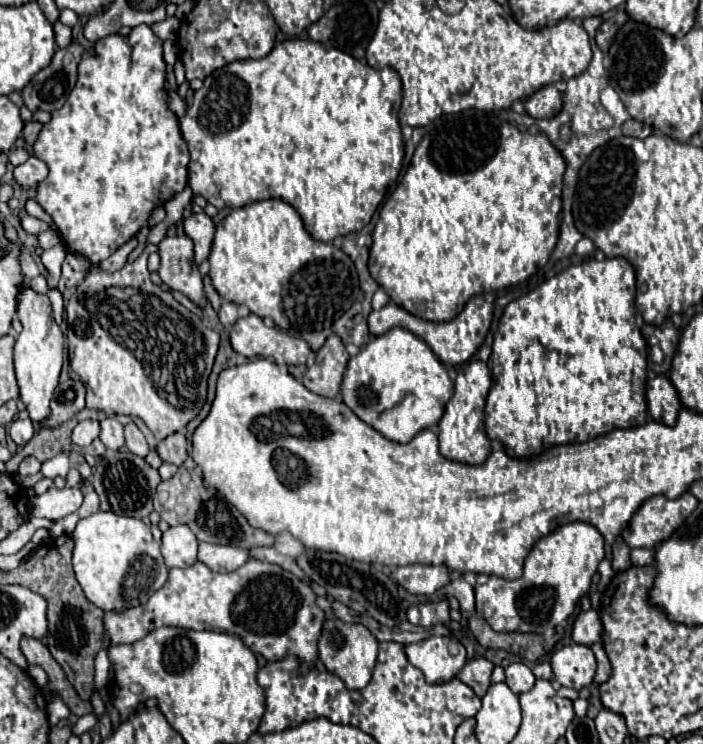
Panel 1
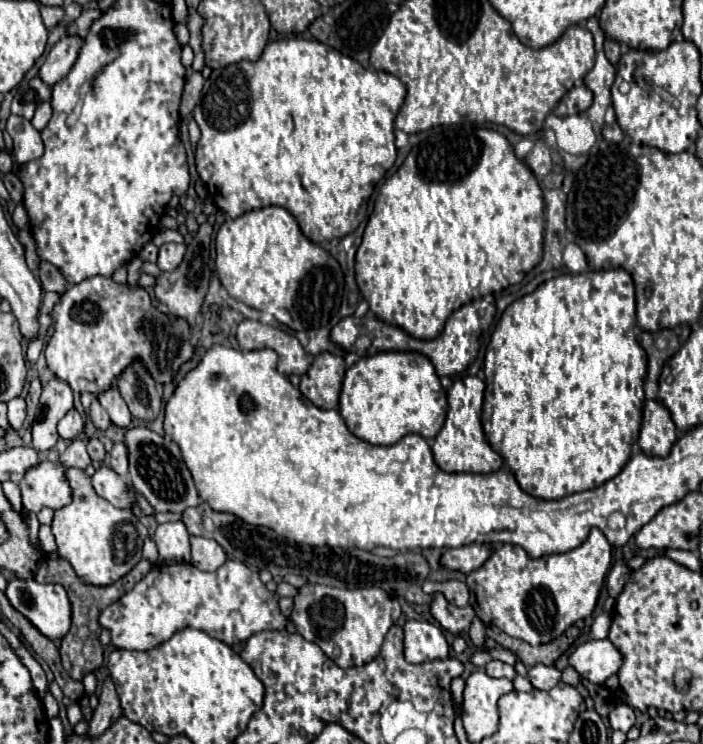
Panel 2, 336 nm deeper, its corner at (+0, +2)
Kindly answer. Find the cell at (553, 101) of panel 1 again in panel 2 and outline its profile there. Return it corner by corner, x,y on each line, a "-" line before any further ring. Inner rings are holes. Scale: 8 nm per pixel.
572,88
556,106
556,116
570,116
588,110
592,104
592,92
588,88

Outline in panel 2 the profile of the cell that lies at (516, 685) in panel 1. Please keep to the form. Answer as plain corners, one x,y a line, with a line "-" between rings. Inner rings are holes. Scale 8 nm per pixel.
536,664
534,668
530,668
530,682
534,688
538,690
550,690
560,682
562,672
554,666
544,666
544,664

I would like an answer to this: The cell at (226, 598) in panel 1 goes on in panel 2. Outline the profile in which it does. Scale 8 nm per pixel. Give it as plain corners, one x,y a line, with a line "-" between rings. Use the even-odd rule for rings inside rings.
226,560
216,572
202,572
192,564
152,566
152,570
130,592
126,592
118,602
110,604
100,614
100,624
110,630
112,644
122,650
152,650
184,628
202,630
208,636
234,646
262,630
284,630
286,622
288,620
280,614
278,608
278,594
266,590
256,570
250,570
248,566
234,560

